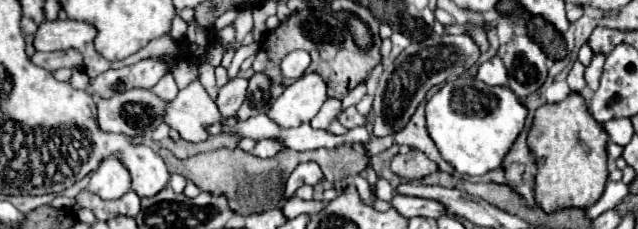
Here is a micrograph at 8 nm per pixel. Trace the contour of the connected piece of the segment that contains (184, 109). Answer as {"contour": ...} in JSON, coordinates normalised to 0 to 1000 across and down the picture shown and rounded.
{"contour":[[[310,349],[279,402],[257,507],[257,533],[266,541],[266,559],[279,568],[279,585],[295,620],[320,620],[332,603],[323,550],[332,550],[335,533],[362,550],[373,524],[371,511],[368,524],[348,515],[348,498],[342,498],[339,445],[326,419],[326,402]]]}

